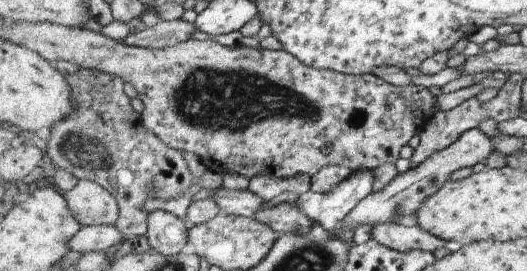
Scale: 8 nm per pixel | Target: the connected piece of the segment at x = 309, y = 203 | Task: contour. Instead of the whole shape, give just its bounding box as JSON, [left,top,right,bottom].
[296,170,377,232]

